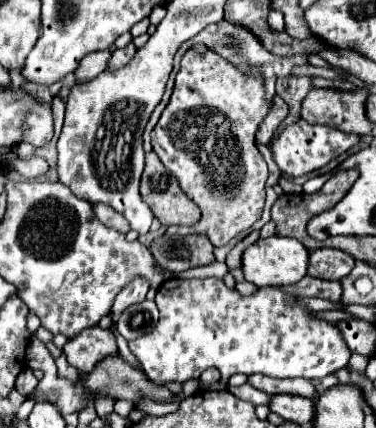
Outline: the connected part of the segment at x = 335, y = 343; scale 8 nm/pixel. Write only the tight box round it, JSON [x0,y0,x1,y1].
[128,279,352,385]

